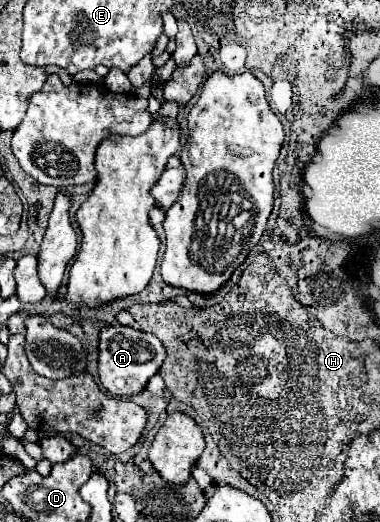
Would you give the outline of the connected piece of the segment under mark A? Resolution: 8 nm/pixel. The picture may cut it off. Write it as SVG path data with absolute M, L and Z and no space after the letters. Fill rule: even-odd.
M105 326L99 340L99 376L101 384L119 398L129 398L139 394L151 376L155 376L165 360L163 344L153 336L129 326Z

